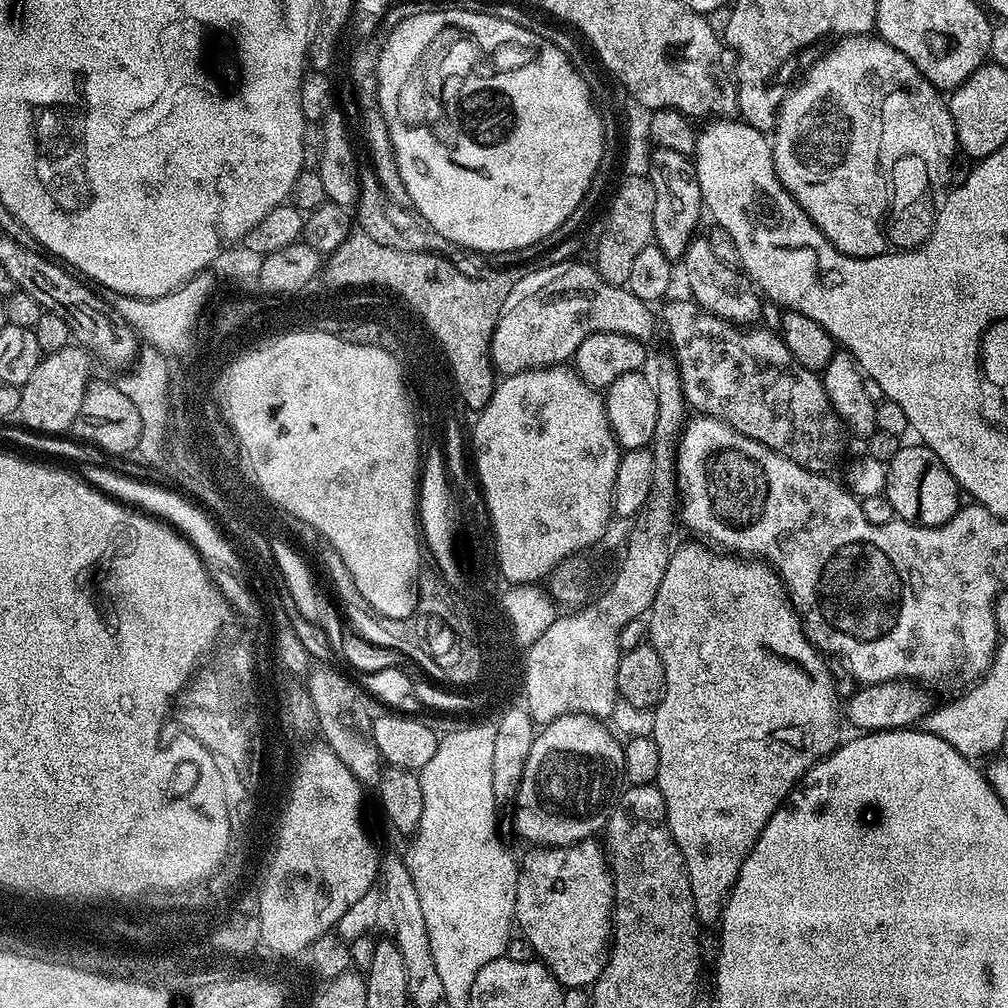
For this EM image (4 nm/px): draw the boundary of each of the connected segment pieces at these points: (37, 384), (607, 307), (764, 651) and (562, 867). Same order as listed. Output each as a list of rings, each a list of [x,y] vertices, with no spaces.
[[[69,344],[62,350],[45,355],[34,373],[21,385],[17,421],[25,428],[44,435],[67,433],[80,415],[82,398],[90,382],[91,353],[78,344]]]
[[[579,262],[545,263],[545,268],[525,271],[520,281],[506,294],[500,316],[510,310],[516,312],[518,328],[524,328],[526,340],[536,340],[540,344],[552,342],[556,354],[553,366],[563,365],[575,357],[578,346],[599,332],[617,332],[632,336],[635,340],[648,342],[658,328],[658,316],[651,312],[649,301],[640,300],[627,287],[611,284],[601,278],[591,263]]]
[[[703,543],[700,544],[684,544],[677,552],[675,549],[669,555],[666,574],[662,574],[662,586],[658,586],[658,594],[654,594],[654,602],[646,616],[646,636],[654,650],[658,650],[664,667],[664,697],[654,709],[654,730],[651,735],[658,746],[658,774],[655,785],[666,802],[668,825],[688,871],[697,921],[707,926],[715,925],[719,921],[729,891],[735,885],[746,858],[752,853],[756,841],[764,833],[764,827],[770,822],[772,815],[788,799],[805,774],[819,760],[836,751],[842,740],[842,712],[838,704],[836,708],[838,695],[835,682],[824,665],[825,657],[805,638],[804,630],[800,626],[800,617],[792,607],[780,577],[767,563],[741,562],[731,555],[721,554]]]
[[[595,839],[584,840],[580,844],[571,844],[569,848],[542,848],[537,847],[532,850],[525,860],[519,865],[520,877],[518,878],[518,886],[516,887],[516,914],[515,923],[524,927],[522,932],[523,939],[530,942],[530,946],[534,946],[537,957],[545,964],[550,971],[552,977],[557,980],[564,988],[583,988],[587,989],[596,981],[598,974],[604,969],[604,961],[606,959],[605,952],[610,944],[610,933],[612,931],[612,872],[608,869],[608,857],[601,845]]]

